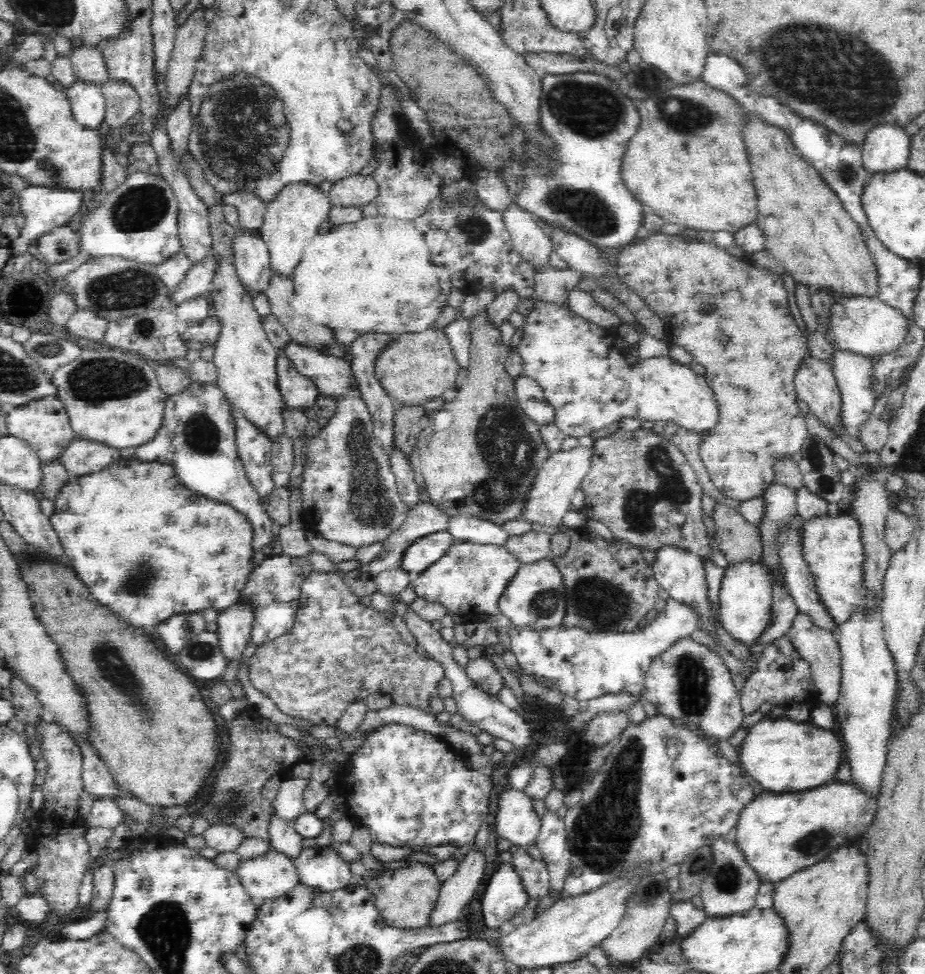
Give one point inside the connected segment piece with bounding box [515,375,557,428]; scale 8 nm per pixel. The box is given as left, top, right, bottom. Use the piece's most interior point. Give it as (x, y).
(530, 396)

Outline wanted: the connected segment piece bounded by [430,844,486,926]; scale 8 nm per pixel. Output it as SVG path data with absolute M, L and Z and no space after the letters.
M472 844L471 850L457 863L457 868L450 878L446 878L440 889L440 896L430 924L440 926L446 922L460 920L464 906L470 902L476 887L484 876L486 852L476 850Z

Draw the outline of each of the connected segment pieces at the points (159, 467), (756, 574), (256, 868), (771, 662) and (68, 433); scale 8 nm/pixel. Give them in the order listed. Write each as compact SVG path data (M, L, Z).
M121 458L116 464L88 474L87 476L70 477L70 482L62 488L62 494L55 500L55 509L53 515L50 516L54 530L58 532L58 537L62 539L65 546L66 554L69 555L72 562L72 569L78 577L87 586L91 596L106 606L116 616L123 621L129 622L133 627L152 628L159 625L162 621L179 614L202 613L205 610L214 610L219 615L224 610L228 610L237 604L244 594L246 583L250 573L256 568L254 567L254 524L250 519L236 506L229 503L218 502L216 499L210 499L206 496L194 493L192 490L186 489L175 476L175 472L169 463L143 462L138 458Z
M743 562L728 565L721 580L720 591L720 620L724 630L729 632L734 640L744 644L750 650L761 644L761 636L769 628L773 617L773 599L771 596L770 579L764 573L760 563Z
M278 851L248 858L236 871L246 892L260 903L277 901L301 883L293 858Z
M782 634L762 646L759 656L756 658L756 669L748 674L745 685L740 691L740 704L744 715L750 716L759 710L761 703L783 706L790 700L810 698L816 690L812 682L812 675L808 662L803 659L792 640L787 634Z
M46 397L8 410L6 419L9 434L24 441L38 454L43 464L59 462L64 451L76 439L66 407L60 398Z

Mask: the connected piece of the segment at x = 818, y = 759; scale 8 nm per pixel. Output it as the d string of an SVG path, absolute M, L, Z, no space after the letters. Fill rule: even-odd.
M785 716L763 718L754 724L738 748L738 764L755 784L784 794L801 792L822 786L831 781L831 776L840 766L841 746L831 730L812 722L799 723Z

